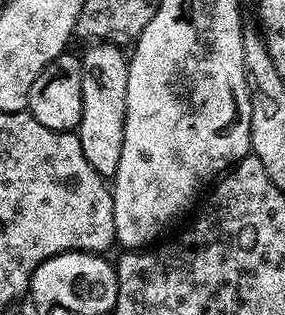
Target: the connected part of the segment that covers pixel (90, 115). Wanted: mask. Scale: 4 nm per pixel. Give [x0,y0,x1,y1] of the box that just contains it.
[78,42,129,178]

